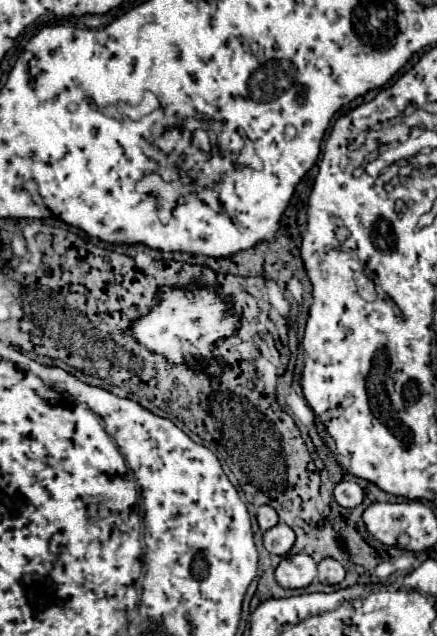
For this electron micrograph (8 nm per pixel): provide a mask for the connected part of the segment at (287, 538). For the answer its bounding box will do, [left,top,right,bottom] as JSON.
[263,522,295,556]

